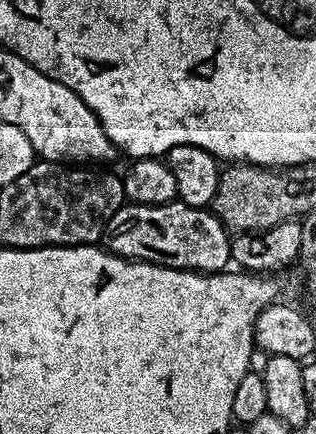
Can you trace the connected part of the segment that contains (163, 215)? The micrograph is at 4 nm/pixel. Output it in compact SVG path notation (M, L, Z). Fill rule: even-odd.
M180 201L167 205L139 205L126 202L107 221L103 246L121 259L136 259L138 263L154 263L180 271L221 273L230 266L231 235L212 210L192 207Z

